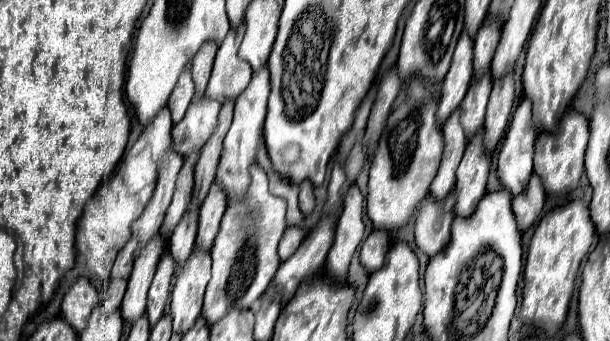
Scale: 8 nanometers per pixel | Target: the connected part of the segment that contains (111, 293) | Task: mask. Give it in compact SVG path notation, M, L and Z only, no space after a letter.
M112 280L106 286L106 300L102 302L102 306L110 308L110 310L118 310L120 302L124 298L124 292L126 292L126 280Z

